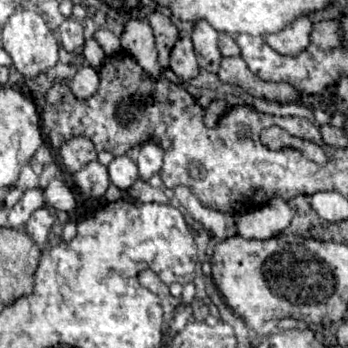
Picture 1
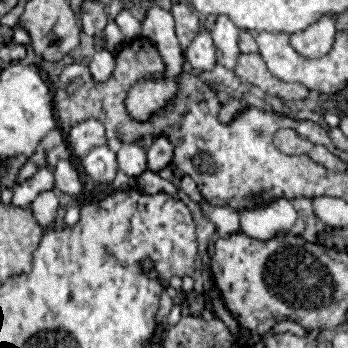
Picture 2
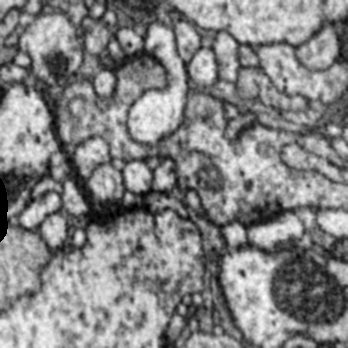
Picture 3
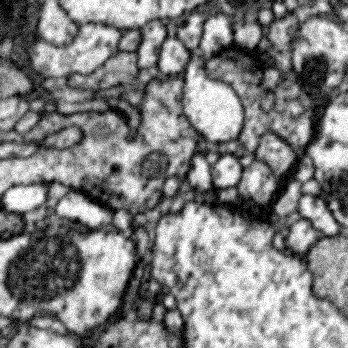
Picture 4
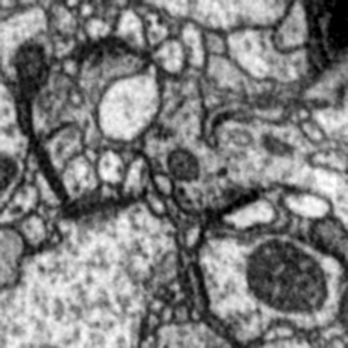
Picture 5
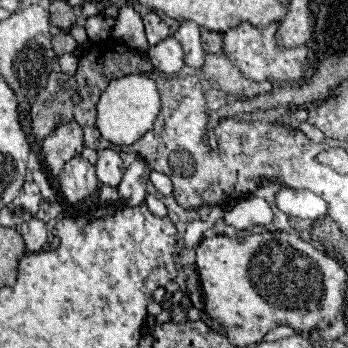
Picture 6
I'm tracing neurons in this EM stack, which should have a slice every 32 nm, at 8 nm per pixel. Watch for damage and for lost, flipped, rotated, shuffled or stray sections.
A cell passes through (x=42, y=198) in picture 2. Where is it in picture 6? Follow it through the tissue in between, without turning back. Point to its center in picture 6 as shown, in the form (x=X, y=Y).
(x=34, y=233)

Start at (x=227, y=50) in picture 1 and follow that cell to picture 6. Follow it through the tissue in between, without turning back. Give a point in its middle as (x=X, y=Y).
(x=212, y=42)

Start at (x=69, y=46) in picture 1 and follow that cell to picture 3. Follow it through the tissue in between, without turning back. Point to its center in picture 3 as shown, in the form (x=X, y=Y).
(x=97, y=36)

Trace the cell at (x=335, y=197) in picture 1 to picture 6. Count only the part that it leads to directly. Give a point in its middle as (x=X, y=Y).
(x=299, y=203)

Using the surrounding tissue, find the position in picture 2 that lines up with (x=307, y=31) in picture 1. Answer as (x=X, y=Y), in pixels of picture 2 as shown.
(x=329, y=35)

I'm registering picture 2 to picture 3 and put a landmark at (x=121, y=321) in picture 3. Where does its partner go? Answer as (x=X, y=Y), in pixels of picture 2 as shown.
(x=111, y=302)

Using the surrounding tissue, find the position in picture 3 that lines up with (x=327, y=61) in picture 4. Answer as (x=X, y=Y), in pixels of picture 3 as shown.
(x=47, y=56)

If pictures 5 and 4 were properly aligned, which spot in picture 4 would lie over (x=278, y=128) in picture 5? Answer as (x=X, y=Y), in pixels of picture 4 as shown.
(x=62, y=121)

